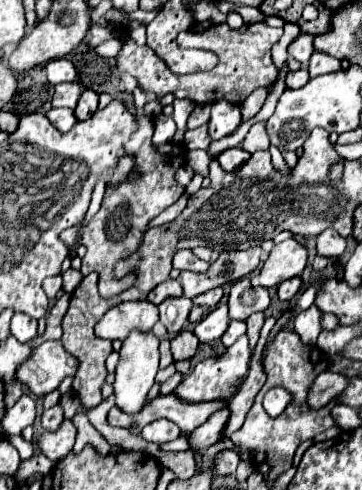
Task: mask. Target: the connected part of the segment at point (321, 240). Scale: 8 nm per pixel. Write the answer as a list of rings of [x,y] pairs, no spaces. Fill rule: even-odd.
[[[322,231],[316,237],[316,255],[322,257],[338,257],[346,249],[346,239],[340,239],[336,231]]]

